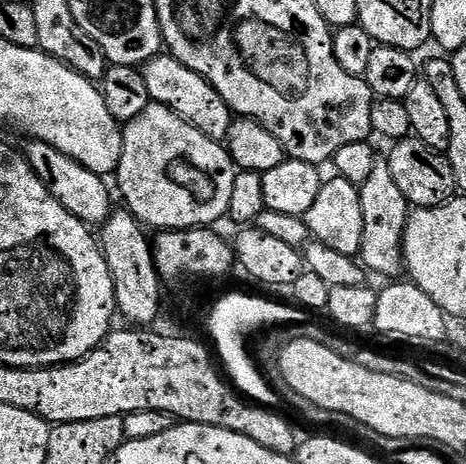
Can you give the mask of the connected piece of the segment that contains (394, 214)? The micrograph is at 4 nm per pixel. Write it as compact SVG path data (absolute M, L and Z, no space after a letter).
M376 162L373 177L369 177L369 181L365 181L359 188L359 196L363 214L363 236L359 255L363 266L367 268L368 272L374 274L376 271L379 275L402 276L405 271L403 238L407 228L409 204L405 193L401 193L401 189L397 189L397 181L393 181L386 162Z

